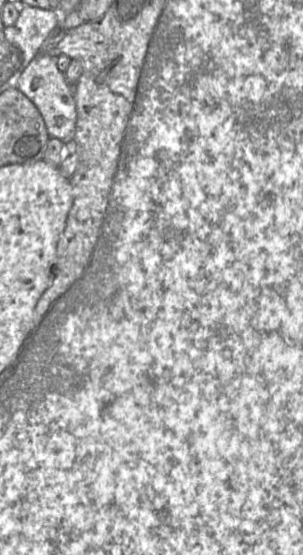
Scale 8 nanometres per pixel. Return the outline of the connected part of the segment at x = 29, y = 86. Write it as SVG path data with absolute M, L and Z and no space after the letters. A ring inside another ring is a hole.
M39 53L25 68L22 69L21 74L17 79L16 89L21 91L38 108L44 119L50 138L57 138L65 143L74 140L77 109L75 104L75 95L71 94L71 87L66 80L65 74L59 70L56 58L57 57L48 54Z

